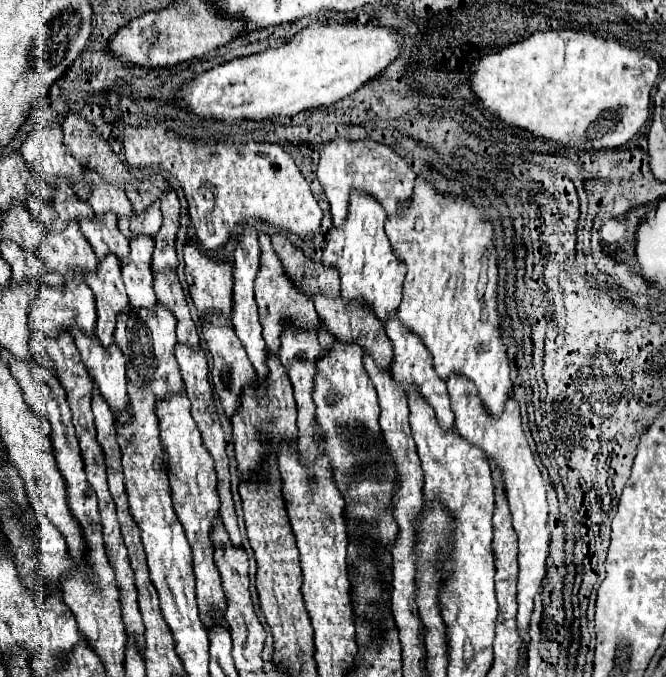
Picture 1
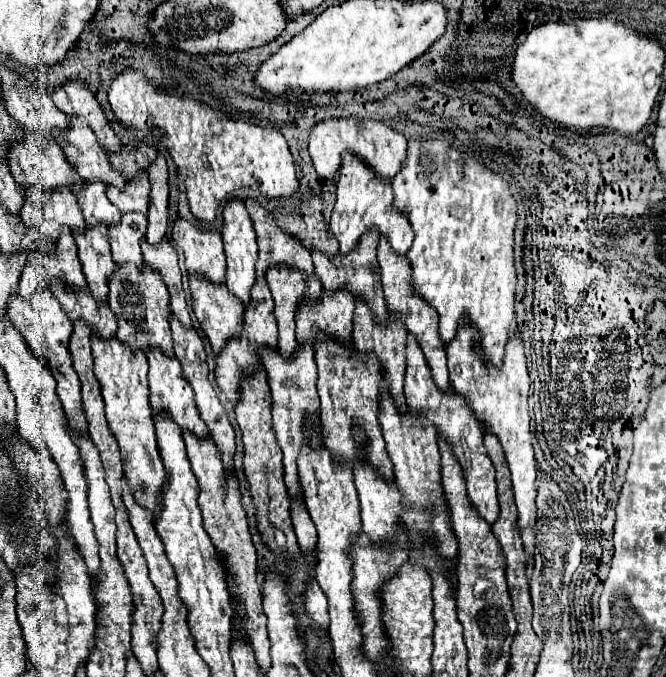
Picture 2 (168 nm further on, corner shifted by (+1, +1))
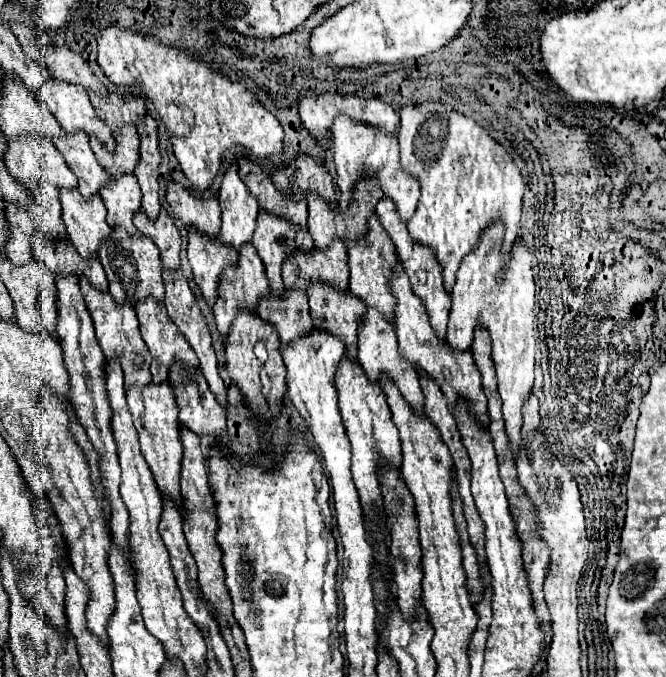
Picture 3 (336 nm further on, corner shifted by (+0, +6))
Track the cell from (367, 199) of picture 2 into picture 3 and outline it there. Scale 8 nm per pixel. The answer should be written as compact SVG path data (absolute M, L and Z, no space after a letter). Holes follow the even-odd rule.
M336 116L334 128L332 128L332 144L334 144L334 164L336 164L336 174L338 174L338 188L340 188L340 208L348 206L358 178L364 172L370 172L378 176L384 196L394 200L394 204L398 206L400 218L408 222L420 200L420 184L400 164L398 138L386 136L382 128L370 128L370 124L358 124L356 120L350 120L348 116Z

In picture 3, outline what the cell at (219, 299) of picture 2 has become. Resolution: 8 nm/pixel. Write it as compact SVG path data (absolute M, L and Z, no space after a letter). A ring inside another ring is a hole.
M194 228L188 230L188 240L188 260L194 272L194 282L212 306L216 302L220 272L224 266L236 262L238 252L234 252L234 248L226 248L220 240L206 240L206 236L202 236L202 232L194 232Z

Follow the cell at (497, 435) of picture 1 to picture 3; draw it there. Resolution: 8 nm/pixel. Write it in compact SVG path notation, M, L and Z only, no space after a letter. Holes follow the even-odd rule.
M496 220L486 232L482 232L482 240L478 242L478 248L462 260L462 268L458 268L456 284L452 288L452 308L448 318L448 334L446 340L456 350L468 350L472 346L474 328L478 322L482 322L490 336L492 336L492 360L498 376L498 392L502 396L502 412L506 420L506 432L510 438L510 444L514 452L522 446L520 440L520 428L522 428L522 406L526 396L530 396L530 388L534 382L534 352L536 352L536 296L534 296L534 272L532 272L532 254L522 238L516 238L510 258L502 254L502 240L504 240L504 224Z

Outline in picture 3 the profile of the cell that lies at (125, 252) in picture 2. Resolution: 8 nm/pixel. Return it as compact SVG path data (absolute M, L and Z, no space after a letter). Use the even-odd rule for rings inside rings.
M134 174L110 176L106 188L100 192L106 208L108 208L108 226L122 226L128 232L136 232L132 224L132 216L142 208L140 204L140 186Z

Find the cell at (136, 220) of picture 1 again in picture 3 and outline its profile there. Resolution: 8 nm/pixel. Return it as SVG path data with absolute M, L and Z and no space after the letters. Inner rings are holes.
M124 124L122 128L118 128L118 136L114 136L114 140L116 140L114 152L106 152L106 148L102 148L102 144L98 144L96 140L90 140L90 146L106 172L130 174L134 170L134 164L138 164L140 144L134 124Z

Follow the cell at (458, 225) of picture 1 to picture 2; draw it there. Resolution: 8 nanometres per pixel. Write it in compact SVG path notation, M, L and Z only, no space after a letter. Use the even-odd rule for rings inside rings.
M445 139L409 141L405 167L391 181L395 209L401 211L415 233L407 253L411 261L411 293L427 301L439 315L439 335L445 345L453 341L459 329L459 319L467 317L471 327L479 331L479 349L491 367L501 367L505 345L515 323L515 267L513 267L513 229L517 217L515 199L507 183L487 167L471 161L461 151L453 149Z

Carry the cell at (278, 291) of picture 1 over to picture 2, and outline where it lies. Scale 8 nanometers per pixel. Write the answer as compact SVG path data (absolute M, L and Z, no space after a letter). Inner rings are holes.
M245 199L245 207L253 221L259 243L259 259L255 265L257 277L265 277L271 265L293 265L293 269L301 269L305 275L315 271L311 253L301 247L297 239L283 233L269 211L265 211L253 199Z

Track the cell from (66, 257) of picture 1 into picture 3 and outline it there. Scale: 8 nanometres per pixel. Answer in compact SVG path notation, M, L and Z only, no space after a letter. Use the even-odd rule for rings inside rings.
M18 136L18 140L6 140L6 168L8 172L20 182L24 184L24 188L28 192L34 190L36 182L40 178L46 178L50 182L54 182L58 188L76 188L76 176L74 172L70 172L70 166L66 164L64 156L56 150L56 146L52 144L52 140L42 140L42 136Z

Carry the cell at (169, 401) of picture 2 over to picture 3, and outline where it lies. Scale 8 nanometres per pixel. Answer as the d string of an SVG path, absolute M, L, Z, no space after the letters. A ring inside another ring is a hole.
M142 300L142 304L138 304L136 310L136 318L140 322L140 332L142 332L142 338L152 354L152 382L162 382L168 378L168 372L170 372L170 366L174 362L174 358L178 358L180 362L186 364L188 370L196 370L198 368L198 358L194 356L194 350L190 348L188 340L182 338L182 334L176 330L174 322L168 318L166 314L166 306L158 308L158 304L154 304L154 300Z

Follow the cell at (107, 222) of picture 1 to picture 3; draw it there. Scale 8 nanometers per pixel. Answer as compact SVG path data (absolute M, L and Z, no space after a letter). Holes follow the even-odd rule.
M66 132L54 140L54 146L64 154L70 170L78 178L78 190L84 198L90 198L92 194L98 194L100 188L108 182L106 170L98 164L94 158L94 152L88 144L88 136L82 136L82 132L76 132L74 136L66 136Z

